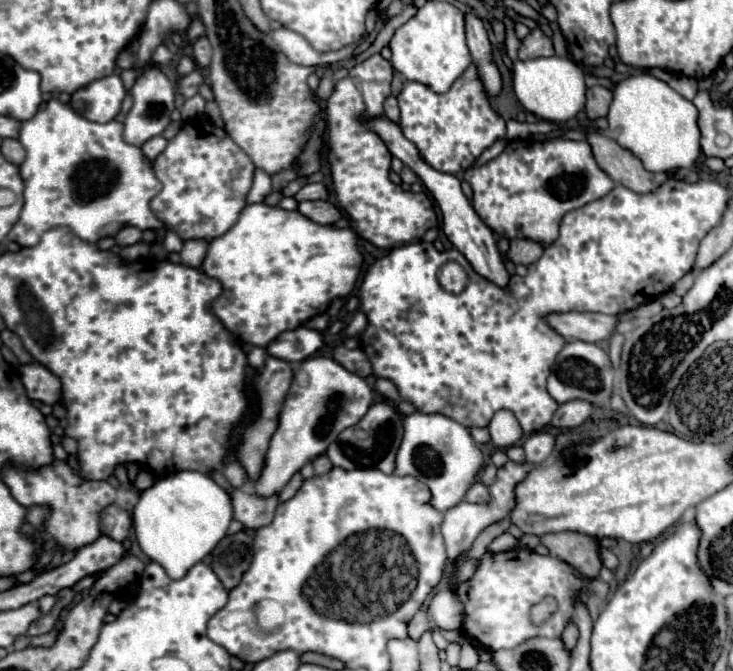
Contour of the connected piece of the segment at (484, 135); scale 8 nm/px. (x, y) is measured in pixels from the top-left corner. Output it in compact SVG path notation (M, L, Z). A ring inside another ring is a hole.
M470 64L444 94L436 94L420 82L404 82L398 104L400 128L404 136L414 142L420 150L420 156L440 172L464 172L486 148L498 140L506 140L506 124L502 116L492 110L476 64Z

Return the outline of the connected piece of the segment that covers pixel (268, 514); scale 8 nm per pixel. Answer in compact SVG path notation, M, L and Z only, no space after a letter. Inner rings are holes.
M234 488L232 492L234 520L242 522L248 530L258 530L262 526L268 526L274 518L276 506L278 506L278 496L260 498L246 488Z

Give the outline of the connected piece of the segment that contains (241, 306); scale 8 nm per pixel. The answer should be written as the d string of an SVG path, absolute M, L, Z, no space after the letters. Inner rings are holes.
M264 204L246 206L238 222L222 236L214 238L208 246L208 254L202 262L202 272L220 280L222 296L212 304L212 312L224 322L224 326L244 344L268 346L276 336L286 330L294 330L306 324L310 318L324 314L334 298L350 294L354 288L364 258L358 250L356 234L350 228L316 226L302 214L270 208Z

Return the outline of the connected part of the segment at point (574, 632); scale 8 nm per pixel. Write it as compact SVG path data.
M570 622L570 624L566 626L564 634L562 634L564 648L566 648L566 650L574 650L574 646L576 646L576 640L578 640L578 628L576 628L576 626Z

